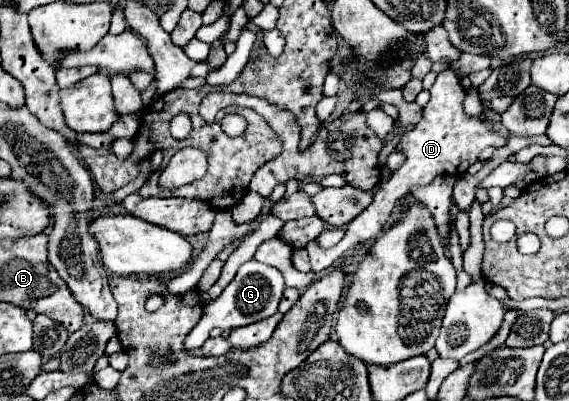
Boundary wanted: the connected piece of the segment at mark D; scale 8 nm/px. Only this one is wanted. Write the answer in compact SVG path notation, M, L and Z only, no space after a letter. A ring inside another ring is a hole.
M444 70L438 74L436 82L430 88L430 102L424 106L424 118L420 124L414 126L412 132L406 132L400 142L396 144L396 152L404 154L406 160L404 164L392 172L390 180L382 186L378 186L376 194L372 196L372 204L360 212L352 222L346 224L346 234L344 238L332 246L332 248L322 248L316 240L308 242L304 248L308 252L310 264L314 272L320 272L328 268L332 262L336 262L348 248L366 242L366 240L376 240L378 234L382 232L394 204L400 198L410 196L412 188L416 186L426 186L430 184L436 176L442 174L464 174L470 164L474 164L480 156L480 150L486 146L504 146L506 140L502 136L496 136L482 118L467 117L462 110L462 104L454 104L454 94L452 94L452 70Z

